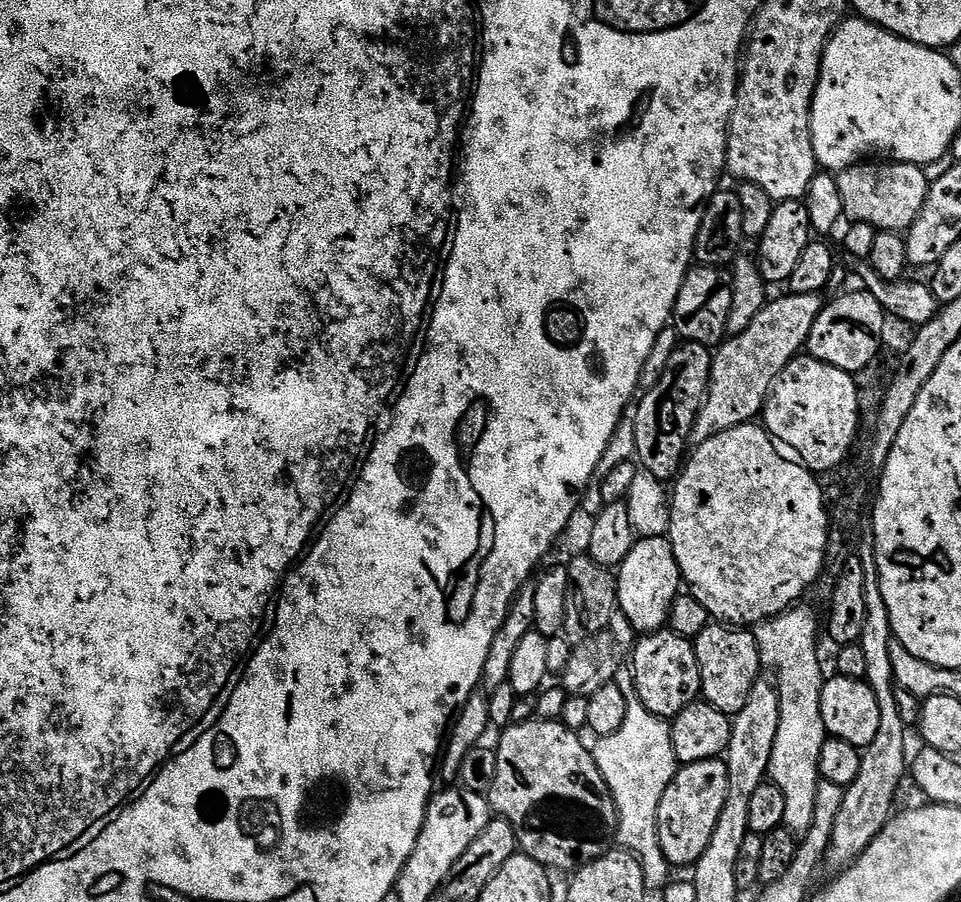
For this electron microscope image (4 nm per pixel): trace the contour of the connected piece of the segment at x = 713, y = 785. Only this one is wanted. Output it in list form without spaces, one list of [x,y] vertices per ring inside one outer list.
[[[721,759],[703,760],[700,763],[685,764],[677,769],[676,776],[671,780],[662,794],[662,802],[658,802],[654,837],[660,845],[661,853],[673,869],[694,866],[706,854],[706,846],[710,846],[710,838],[714,838],[714,826],[718,826],[718,818],[722,814],[722,806],[726,806],[726,791],[722,782],[727,781],[728,767]]]

